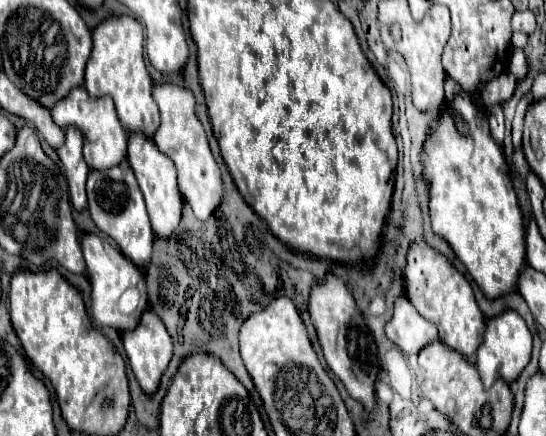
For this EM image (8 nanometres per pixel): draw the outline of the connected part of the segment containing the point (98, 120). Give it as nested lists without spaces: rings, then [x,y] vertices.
[[[86,88],[70,90],[68,98],[64,102],[56,104],[56,110],[52,110],[52,118],[60,128],[76,126],[84,136],[84,160],[92,170],[108,170],[112,166],[118,166],[126,158],[126,146],[128,146],[128,134],[118,122],[114,102],[112,98],[96,98],[92,100],[86,92]]]

